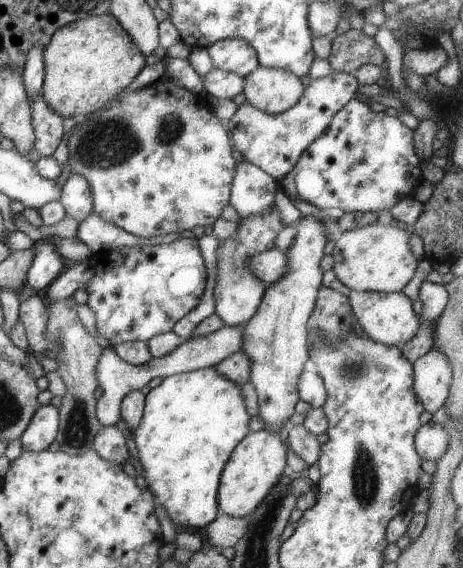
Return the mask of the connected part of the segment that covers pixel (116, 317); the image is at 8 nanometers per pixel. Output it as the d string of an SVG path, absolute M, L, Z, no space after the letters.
M175 237L164 244L140 245L140 247L114 247L112 251L92 254L87 261L92 267L92 279L88 279L85 292L86 306L95 319L96 333L108 339L110 346L124 341L147 341L153 335L168 332L174 323L194 309L200 301L206 283L204 263L194 239Z

